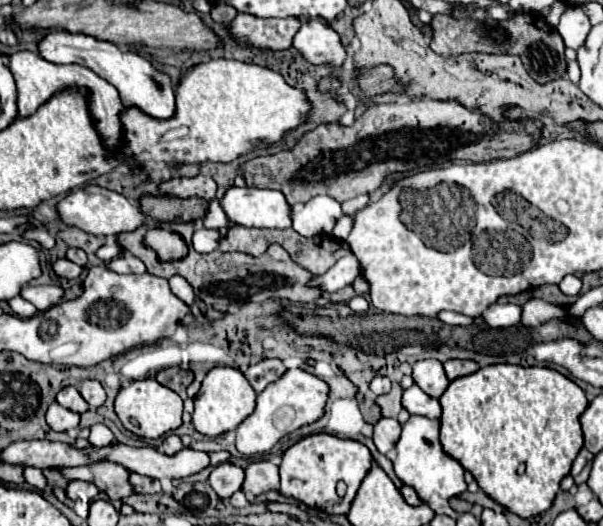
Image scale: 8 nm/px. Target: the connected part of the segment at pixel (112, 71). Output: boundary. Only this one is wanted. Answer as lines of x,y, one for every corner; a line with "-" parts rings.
56,29
46,33
38,41
38,55
50,63
76,63
76,65
84,65
92,69
94,73
98,73
100,77
104,77
108,83
112,83
118,89
122,103
126,107
130,105
142,107
142,111
158,119
166,119
174,113
174,89
172,89
170,77
126,45
100,41
84,33
70,33
64,29

